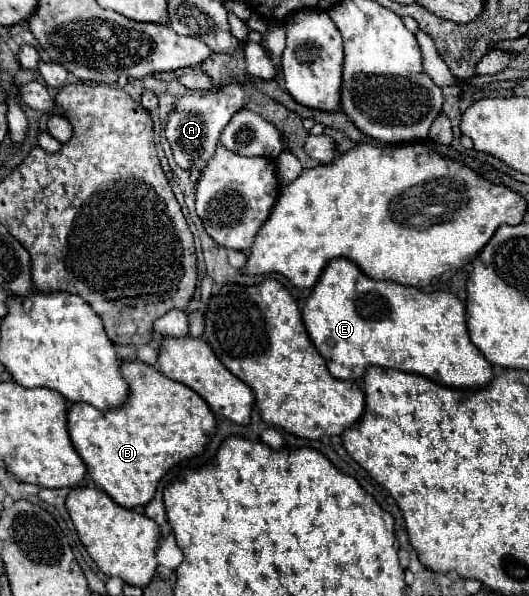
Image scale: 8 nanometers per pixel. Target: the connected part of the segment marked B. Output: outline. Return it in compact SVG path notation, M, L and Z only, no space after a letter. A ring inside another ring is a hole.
M121 361L121 375L129 383L127 401L121 407L99 411L87 403L71 403L67 407L67 429L73 447L81 455L87 465L87 473L115 503L127 509L135 509L139 505L147 505L161 477L171 469L175 463L199 455L209 437L215 433L215 415L211 413L209 405L189 387L161 375L157 369L139 363L139 361Z

